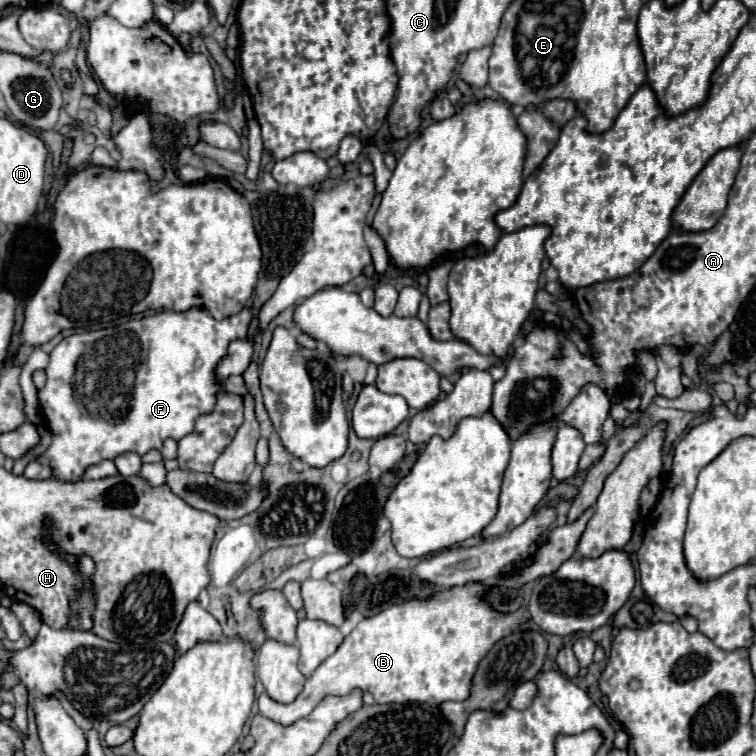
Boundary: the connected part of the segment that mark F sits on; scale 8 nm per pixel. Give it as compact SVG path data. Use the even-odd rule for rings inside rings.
M196 306L196 308L188 308L184 312L168 312L166 310L166 312L158 312L158 314L152 314L152 316L144 316L139 320L132 318L126 324L120 324L120 326L104 328L104 330L92 330L92 332L80 332L80 334L72 334L72 336L64 338L50 352L50 364L46 366L48 382L46 382L46 386L42 390L38 390L38 400L40 400L42 414L46 416L48 426L52 430L52 444L38 458L38 462L50 466L58 480L80 480L82 474L84 474L84 468L90 466L90 464L98 464L102 460L114 460L118 454L124 454L124 452L136 452L136 454L144 456L150 450L162 450L162 446L164 446L164 442L168 438L180 440L186 434L190 434L194 430L194 420L200 414L206 414L206 412L210 412L214 408L216 394L220 390L220 386L214 380L214 366L226 354L226 348L228 348L228 344L232 340L246 338L250 316L252 316L250 310L244 308L242 312L238 312L238 316L228 316L226 320L216 320L216 318L212 318L212 314L204 306Z

